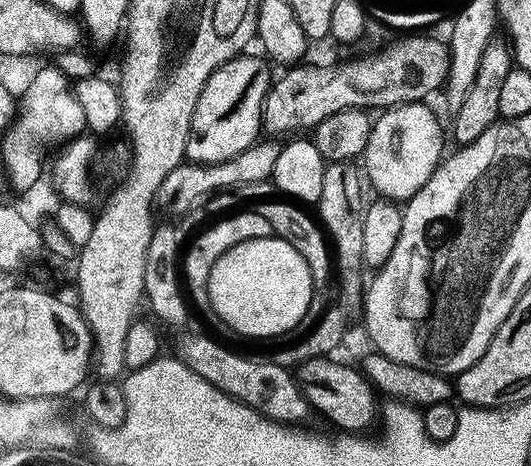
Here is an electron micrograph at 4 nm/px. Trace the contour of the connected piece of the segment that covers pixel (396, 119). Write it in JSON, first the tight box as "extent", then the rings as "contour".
{"extent":[364,102,446,201],"contour":[[[425,102],[406,103],[381,112],[374,119],[372,137],[364,156],[364,175],[386,201],[409,201],[432,181],[446,151],[446,139],[442,136],[442,123]]]}

